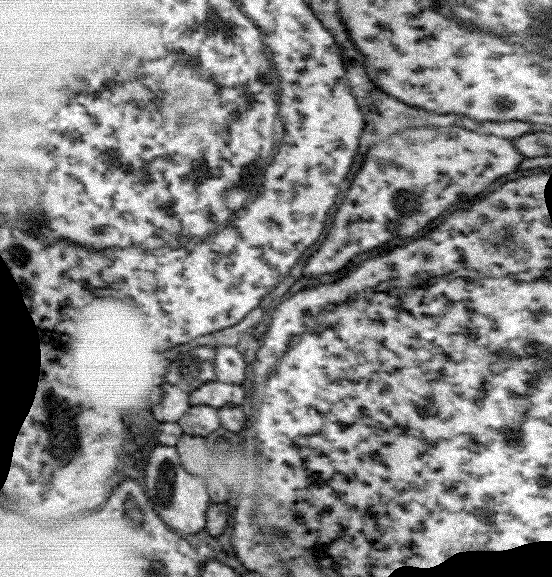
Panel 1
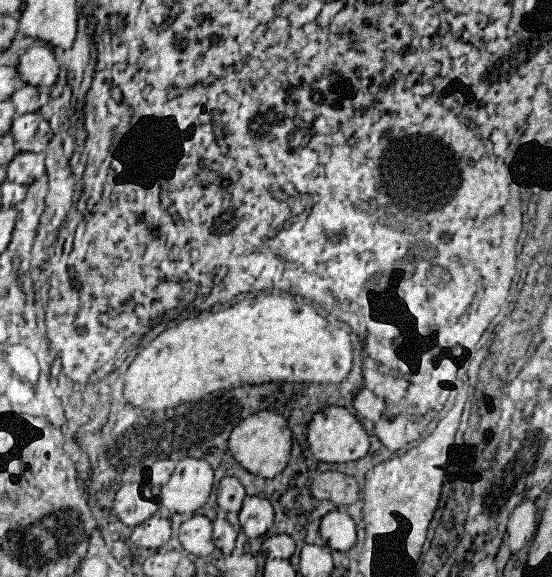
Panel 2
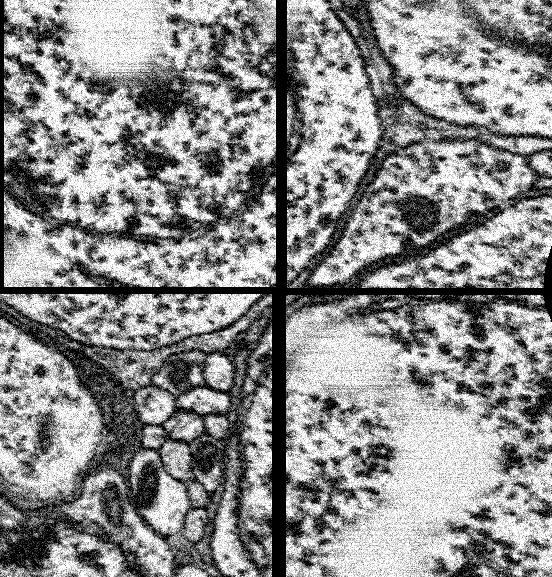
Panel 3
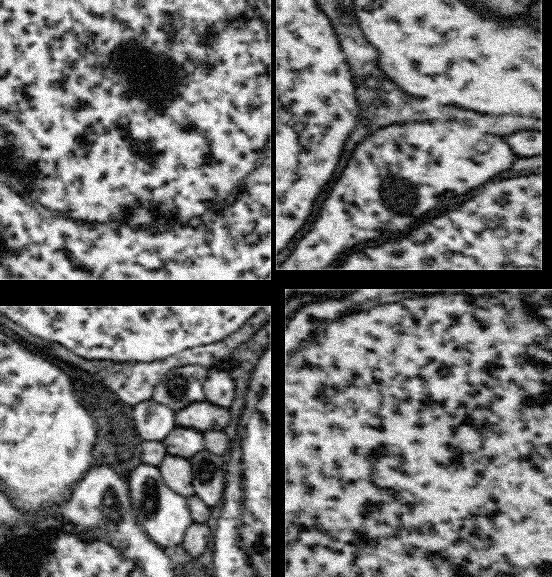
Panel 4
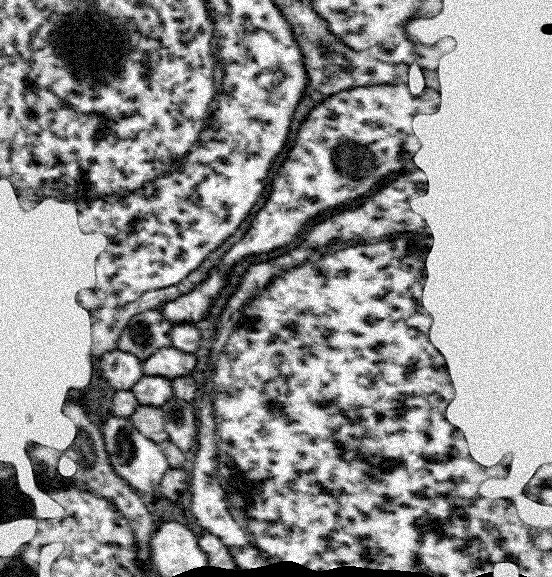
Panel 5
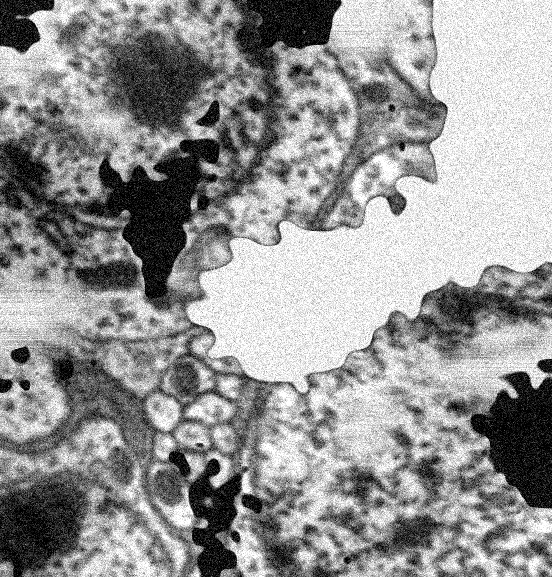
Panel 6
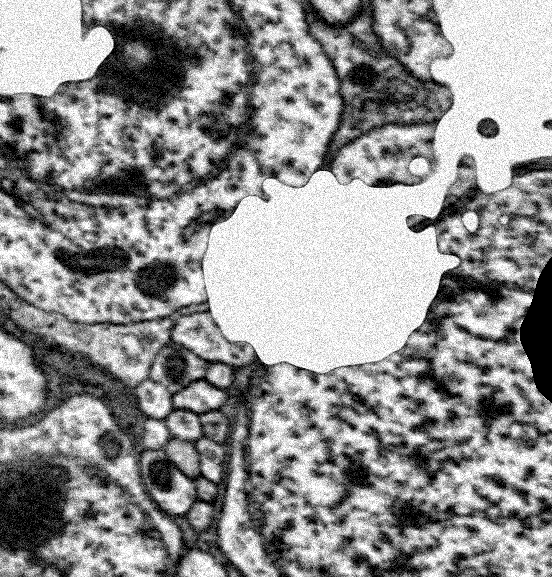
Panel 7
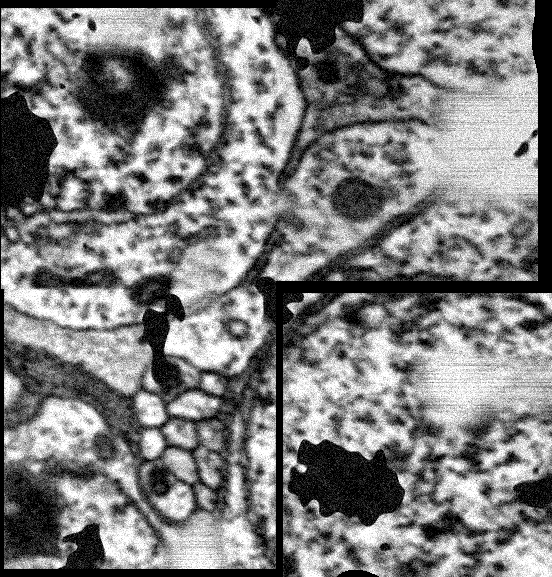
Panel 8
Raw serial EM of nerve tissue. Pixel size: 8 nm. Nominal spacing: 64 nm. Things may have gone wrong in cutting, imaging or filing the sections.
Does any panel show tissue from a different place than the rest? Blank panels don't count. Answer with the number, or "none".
2

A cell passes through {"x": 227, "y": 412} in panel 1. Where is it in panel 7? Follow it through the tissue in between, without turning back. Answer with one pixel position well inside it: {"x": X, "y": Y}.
{"x": 216, "y": 425}

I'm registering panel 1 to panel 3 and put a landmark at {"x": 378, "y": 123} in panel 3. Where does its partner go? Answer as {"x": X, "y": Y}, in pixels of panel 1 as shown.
{"x": 357, "y": 115}

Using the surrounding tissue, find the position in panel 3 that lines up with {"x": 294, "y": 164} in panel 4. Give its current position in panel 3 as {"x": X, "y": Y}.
{"x": 315, "y": 182}

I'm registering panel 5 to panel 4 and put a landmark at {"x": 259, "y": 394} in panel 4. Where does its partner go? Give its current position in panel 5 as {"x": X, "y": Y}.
{"x": 223, "y": 333}

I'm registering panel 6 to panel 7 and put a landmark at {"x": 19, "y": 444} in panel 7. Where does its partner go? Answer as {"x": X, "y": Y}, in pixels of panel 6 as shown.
{"x": 29, "y": 458}

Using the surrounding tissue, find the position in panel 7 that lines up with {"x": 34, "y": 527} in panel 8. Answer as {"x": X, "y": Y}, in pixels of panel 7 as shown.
{"x": 36, "y": 517}

